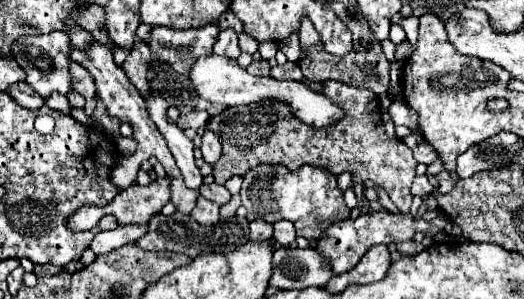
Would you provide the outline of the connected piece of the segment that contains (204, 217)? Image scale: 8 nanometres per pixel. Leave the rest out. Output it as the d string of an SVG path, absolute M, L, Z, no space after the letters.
M203 196L197 198L197 206L191 210L191 218L203 226L213 226L219 222L219 206Z

